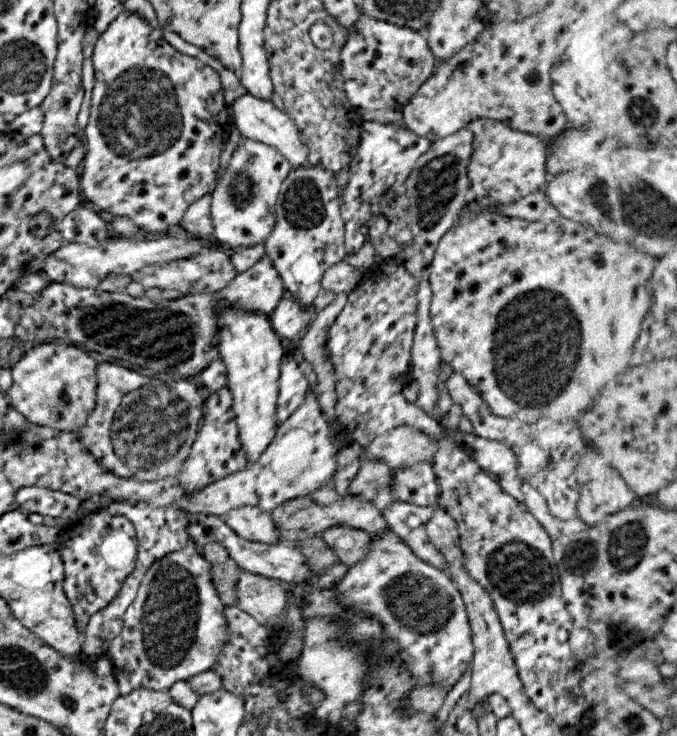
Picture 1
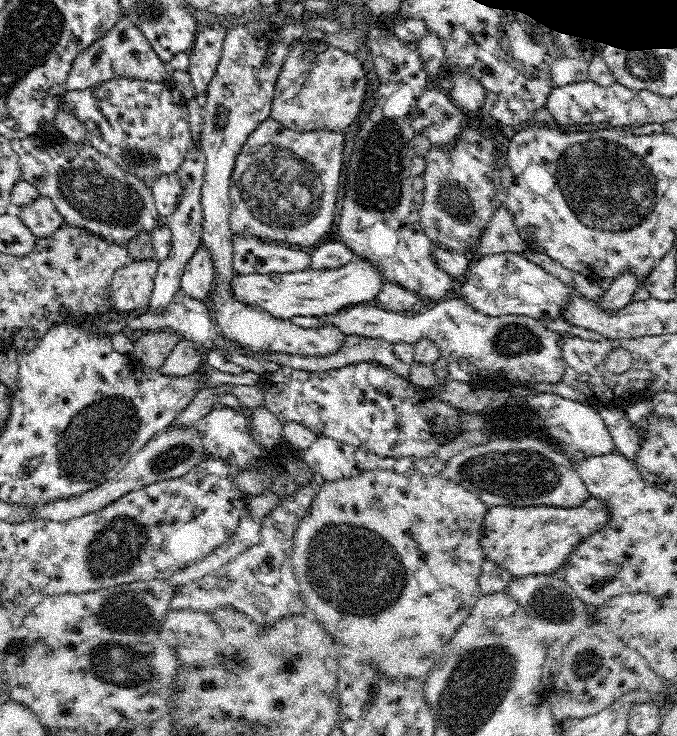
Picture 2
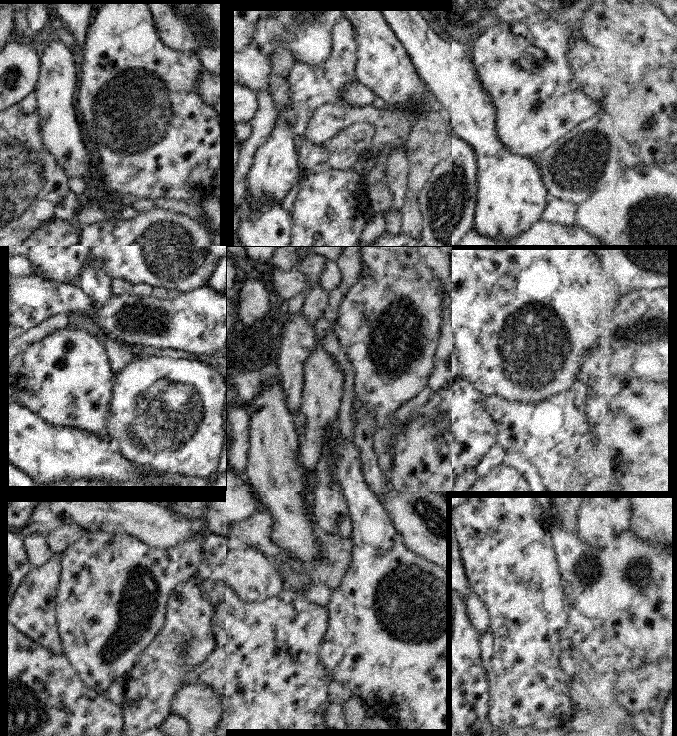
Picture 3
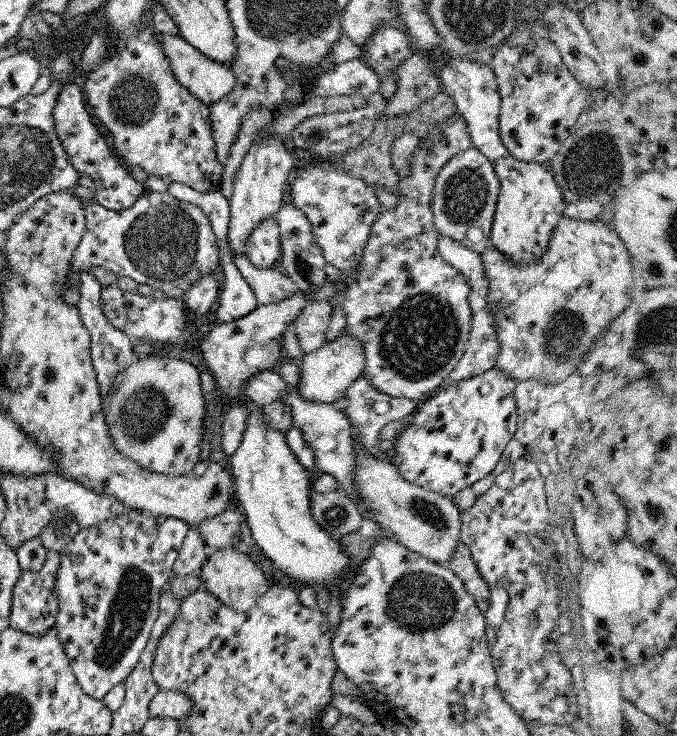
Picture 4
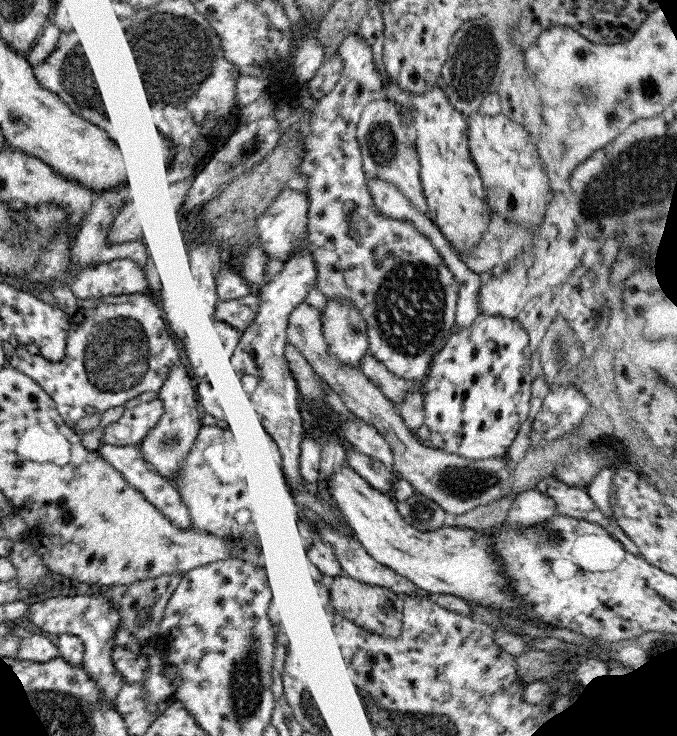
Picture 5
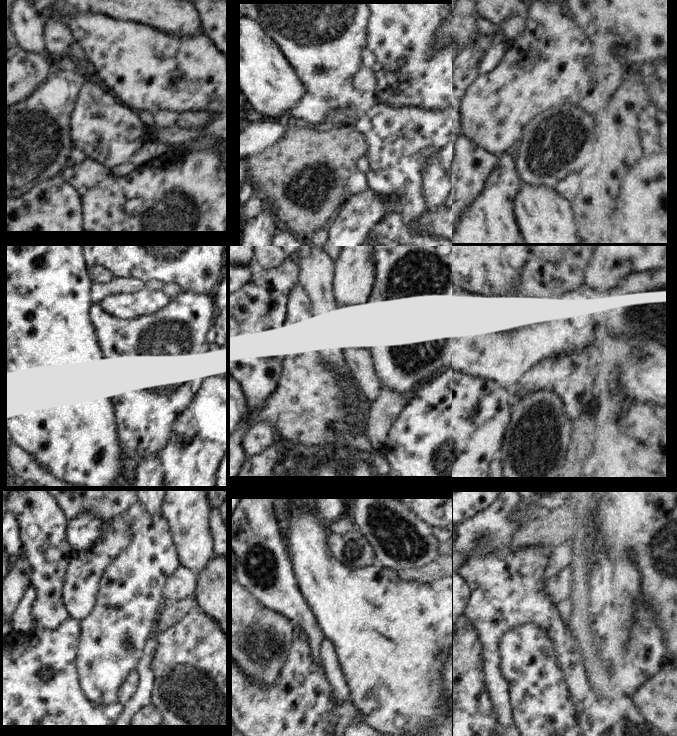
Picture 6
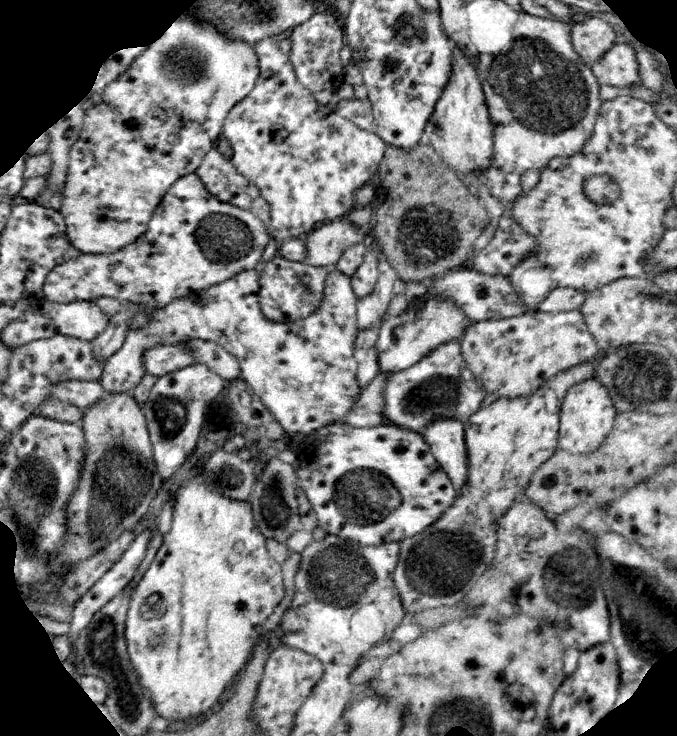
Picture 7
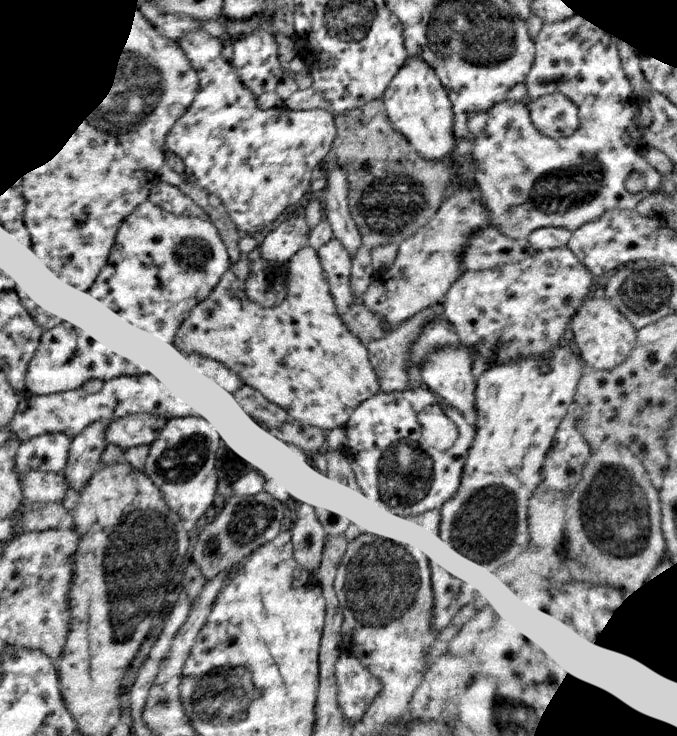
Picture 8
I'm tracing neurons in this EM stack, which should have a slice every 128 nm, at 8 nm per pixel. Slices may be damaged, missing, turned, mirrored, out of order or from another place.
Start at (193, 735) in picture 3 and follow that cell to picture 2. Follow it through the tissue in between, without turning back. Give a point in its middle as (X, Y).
(41, 216)

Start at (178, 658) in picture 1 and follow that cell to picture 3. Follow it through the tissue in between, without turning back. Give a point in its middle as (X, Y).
(186, 639)

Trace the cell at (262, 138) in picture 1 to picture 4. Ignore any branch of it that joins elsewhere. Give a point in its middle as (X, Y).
(206, 81)

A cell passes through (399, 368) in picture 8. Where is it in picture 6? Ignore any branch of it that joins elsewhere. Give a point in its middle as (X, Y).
(383, 411)

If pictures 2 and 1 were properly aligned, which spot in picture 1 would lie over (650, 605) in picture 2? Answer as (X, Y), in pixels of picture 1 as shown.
(575, 56)

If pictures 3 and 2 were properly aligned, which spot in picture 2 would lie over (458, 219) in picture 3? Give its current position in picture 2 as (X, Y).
(488, 489)

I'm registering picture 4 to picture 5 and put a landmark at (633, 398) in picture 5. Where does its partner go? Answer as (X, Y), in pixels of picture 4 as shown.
(582, 515)

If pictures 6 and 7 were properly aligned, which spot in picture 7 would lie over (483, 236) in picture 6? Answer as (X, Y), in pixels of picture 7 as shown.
(529, 402)

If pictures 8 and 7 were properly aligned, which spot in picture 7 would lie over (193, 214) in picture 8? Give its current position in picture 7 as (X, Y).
(235, 203)

